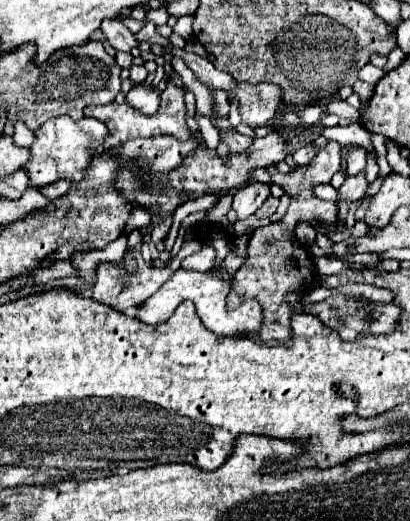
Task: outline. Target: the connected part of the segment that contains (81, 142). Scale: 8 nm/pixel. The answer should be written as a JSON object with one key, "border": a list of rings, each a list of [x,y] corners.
{"border":[[[64,115],[64,117],[48,119],[34,135],[36,135],[36,141],[30,147],[32,157],[24,169],[30,173],[30,185],[42,187],[58,179],[82,181],[88,169],[88,161],[94,155],[92,143],[104,143],[104,137],[108,137],[108,127],[98,119],[84,117],[80,121],[74,121],[68,115]]]}

